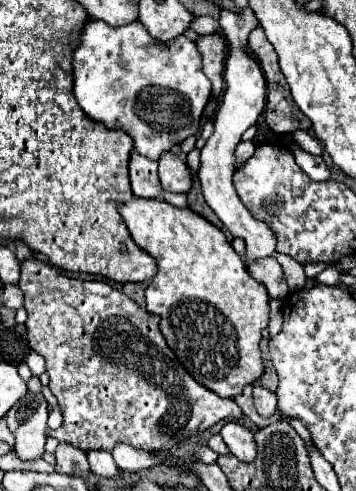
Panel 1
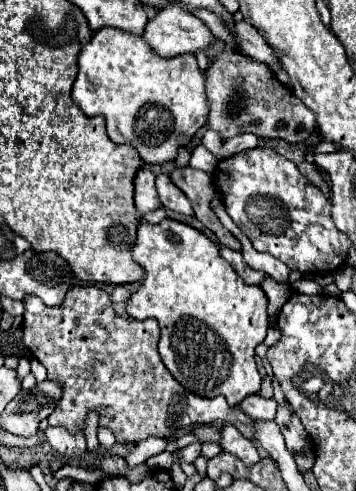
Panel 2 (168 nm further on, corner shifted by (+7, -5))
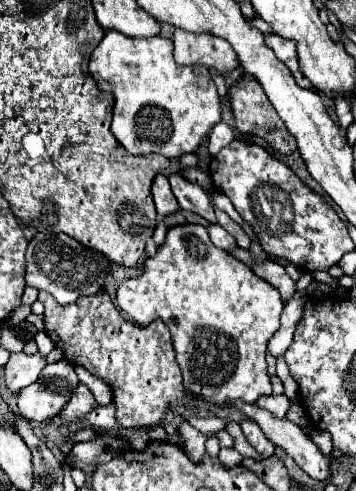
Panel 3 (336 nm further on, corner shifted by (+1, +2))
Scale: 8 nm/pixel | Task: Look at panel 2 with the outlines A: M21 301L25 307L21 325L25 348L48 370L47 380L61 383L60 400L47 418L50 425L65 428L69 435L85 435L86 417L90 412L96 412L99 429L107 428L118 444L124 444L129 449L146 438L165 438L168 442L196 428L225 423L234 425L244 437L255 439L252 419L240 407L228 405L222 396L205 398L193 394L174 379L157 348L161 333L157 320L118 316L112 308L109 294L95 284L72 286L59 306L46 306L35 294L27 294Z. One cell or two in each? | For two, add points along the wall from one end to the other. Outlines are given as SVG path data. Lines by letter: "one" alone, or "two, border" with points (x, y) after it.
A: one

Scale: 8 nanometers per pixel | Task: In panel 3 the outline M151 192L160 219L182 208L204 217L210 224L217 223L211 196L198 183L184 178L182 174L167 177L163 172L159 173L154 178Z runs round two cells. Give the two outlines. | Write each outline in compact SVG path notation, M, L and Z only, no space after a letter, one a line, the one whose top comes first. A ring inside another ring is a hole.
M163 172L154 178L151 192L160 219L180 210L178 200L175 200L174 193L170 188L169 178Z
M179 173L170 174L168 178L170 188L174 193L175 200L178 200L180 208L204 217L210 224L217 223L215 206L213 206L211 196L207 194L203 187L184 178Z

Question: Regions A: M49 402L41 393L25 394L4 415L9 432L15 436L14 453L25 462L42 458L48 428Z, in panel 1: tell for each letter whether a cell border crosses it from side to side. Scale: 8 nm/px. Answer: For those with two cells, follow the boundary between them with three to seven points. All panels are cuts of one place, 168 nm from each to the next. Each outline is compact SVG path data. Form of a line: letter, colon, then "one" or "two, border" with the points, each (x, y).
A: one

